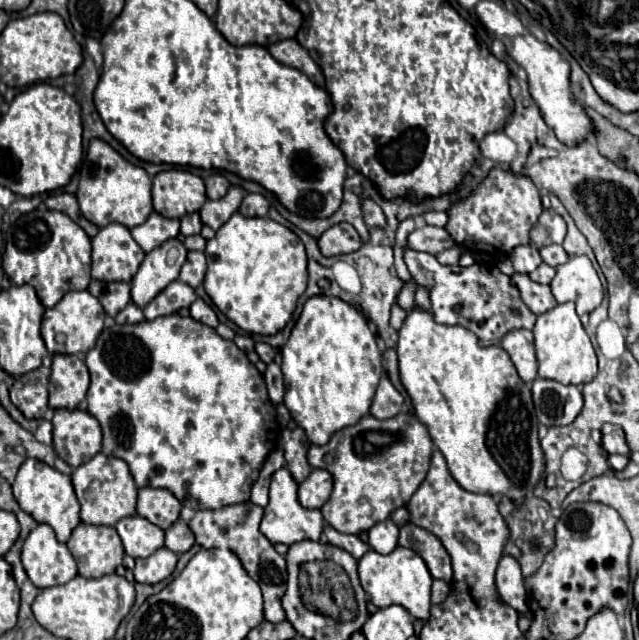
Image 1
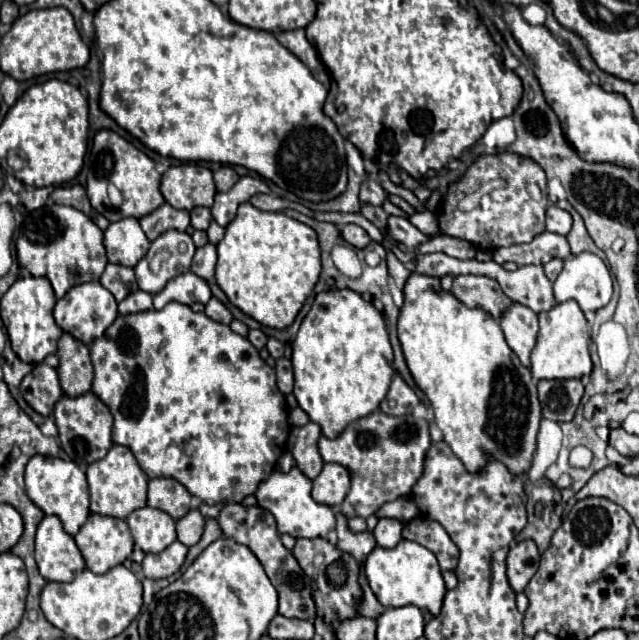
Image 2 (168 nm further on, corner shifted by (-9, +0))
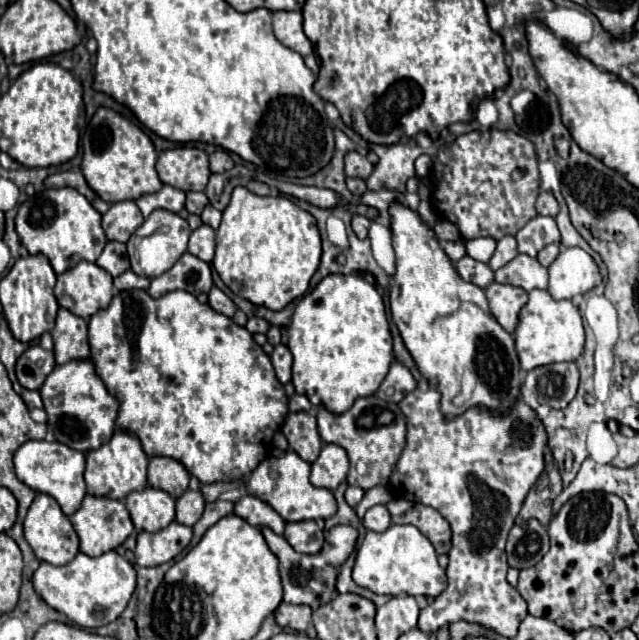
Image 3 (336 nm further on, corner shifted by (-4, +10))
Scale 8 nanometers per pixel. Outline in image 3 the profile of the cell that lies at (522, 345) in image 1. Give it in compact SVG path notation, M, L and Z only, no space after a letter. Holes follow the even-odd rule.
M492 282L484 288L484 292L494 318L502 324L506 332L514 332L518 324L518 312L526 304L528 292L518 286L506 286L500 282Z

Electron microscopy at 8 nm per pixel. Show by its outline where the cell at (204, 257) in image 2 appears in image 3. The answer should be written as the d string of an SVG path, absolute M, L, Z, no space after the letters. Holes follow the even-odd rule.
M202 224L200 228L196 228L192 232L190 242L188 242L188 252L194 254L194 256L198 256L198 258L202 258L204 262L212 262L212 258L214 258L214 246L216 246L214 238L216 238L216 232L210 226Z

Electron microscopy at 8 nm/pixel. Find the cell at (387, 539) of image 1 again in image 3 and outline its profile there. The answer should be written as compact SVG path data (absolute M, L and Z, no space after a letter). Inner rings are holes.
M372 506L366 514L364 514L364 526L368 530L374 530L374 532L384 532L392 520L390 520L390 514L386 510L386 506Z

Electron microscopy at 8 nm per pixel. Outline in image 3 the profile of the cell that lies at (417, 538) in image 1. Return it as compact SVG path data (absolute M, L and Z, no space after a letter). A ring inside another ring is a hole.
M396 498L386 504L394 524L412 524L416 526L436 548L438 554L448 554L450 550L450 524L448 520L434 508L424 506L420 502L412 502L406 498Z

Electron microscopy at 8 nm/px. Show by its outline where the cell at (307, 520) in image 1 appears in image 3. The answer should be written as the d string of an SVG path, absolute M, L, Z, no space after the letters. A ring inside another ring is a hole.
M288 450L282 458L266 458L256 466L256 470L246 480L246 492L262 498L268 502L286 522L298 522L298 520L318 520L318 518L330 518L336 512L336 500L334 494L326 488L316 488L310 484L310 464L302 460L296 452ZM270 470L276 470L280 474L278 480L270 478Z

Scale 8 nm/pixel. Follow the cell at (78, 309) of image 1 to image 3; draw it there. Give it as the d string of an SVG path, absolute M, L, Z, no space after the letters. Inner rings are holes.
M78 262L78 266L58 276L54 294L62 308L68 308L76 316L90 318L100 308L110 304L114 286L110 274L94 262Z

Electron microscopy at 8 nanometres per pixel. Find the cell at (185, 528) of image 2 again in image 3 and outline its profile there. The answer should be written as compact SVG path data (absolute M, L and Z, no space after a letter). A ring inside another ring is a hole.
M186 490L178 500L176 500L176 520L186 526L194 526L202 512L204 512L206 500L200 490Z

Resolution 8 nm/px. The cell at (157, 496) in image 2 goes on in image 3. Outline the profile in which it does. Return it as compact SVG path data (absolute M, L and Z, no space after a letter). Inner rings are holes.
M154 456L148 466L148 484L152 488L166 490L172 498L178 498L188 488L188 470L174 458Z

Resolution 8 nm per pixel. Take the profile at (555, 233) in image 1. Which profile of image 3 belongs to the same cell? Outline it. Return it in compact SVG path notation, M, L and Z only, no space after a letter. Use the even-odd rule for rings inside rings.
M540 192L536 200L536 210L542 216L556 216L558 214L558 202L552 196L552 192Z

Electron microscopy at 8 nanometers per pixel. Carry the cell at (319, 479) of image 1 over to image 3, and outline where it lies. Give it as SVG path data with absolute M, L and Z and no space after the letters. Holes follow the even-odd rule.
M324 444L318 460L312 464L310 482L314 486L328 488L334 492L346 480L348 468L350 460L346 450L342 450L342 446L338 444Z

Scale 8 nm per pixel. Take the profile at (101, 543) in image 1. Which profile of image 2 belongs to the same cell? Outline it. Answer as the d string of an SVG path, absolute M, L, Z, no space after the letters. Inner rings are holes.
M91 514L75 534L75 542L91 572L103 574L123 564L133 550L133 536L125 520Z

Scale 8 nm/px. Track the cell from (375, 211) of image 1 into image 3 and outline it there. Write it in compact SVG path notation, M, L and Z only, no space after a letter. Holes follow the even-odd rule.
M346 152L344 156L344 166L346 166L346 174L348 176L356 176L356 178L362 178L366 180L370 174L372 174L372 164L368 162L366 156L358 154L358 152Z

